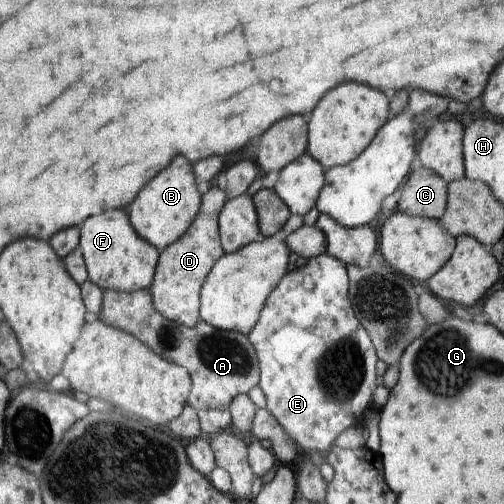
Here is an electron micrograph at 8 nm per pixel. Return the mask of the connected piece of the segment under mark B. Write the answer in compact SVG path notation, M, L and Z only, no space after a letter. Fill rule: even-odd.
M176 156L172 164L154 176L154 184L134 200L134 208L130 208L129 220L136 232L152 244L160 254L164 248L177 242L190 227L198 215L201 206L201 195L197 190L195 177L192 176L192 166L184 156Z

